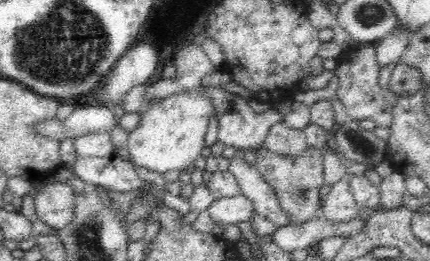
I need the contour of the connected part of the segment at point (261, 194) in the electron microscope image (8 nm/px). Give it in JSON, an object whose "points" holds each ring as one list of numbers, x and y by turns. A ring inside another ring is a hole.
{"points":[[233,157,230,161,228,171,238,181,240,193,252,201,255,212,275,225,292,225,290,215,280,207,274,189,262,178,255,165,246,163,244,158,240,160]]}

